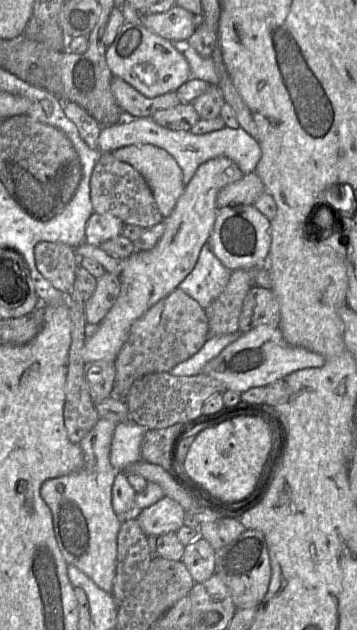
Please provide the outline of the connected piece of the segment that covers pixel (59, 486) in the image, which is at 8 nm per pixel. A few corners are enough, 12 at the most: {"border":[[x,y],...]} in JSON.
{"border":[[116,423],[80,441],[84,466],[48,479],[58,547],[107,593],[123,521],[112,507]]}

